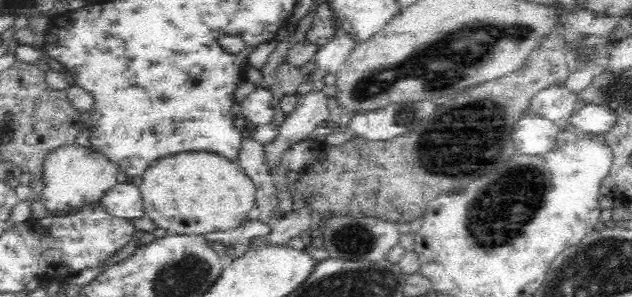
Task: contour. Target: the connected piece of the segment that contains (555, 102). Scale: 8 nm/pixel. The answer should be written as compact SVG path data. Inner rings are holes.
M564 85L539 90L530 100L527 110L550 121L568 119L581 104L580 98Z

